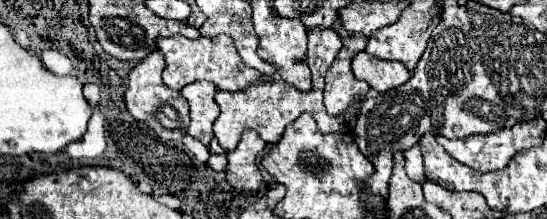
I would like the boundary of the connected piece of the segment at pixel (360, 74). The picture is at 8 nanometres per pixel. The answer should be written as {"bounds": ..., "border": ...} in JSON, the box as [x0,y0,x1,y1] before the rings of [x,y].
{"bounds":[353,52,411,92],"border":[[[359,52],[353,58],[353,74],[357,80],[365,80],[377,92],[393,90],[411,78],[409,70],[401,62],[379,60],[367,52]]]}

